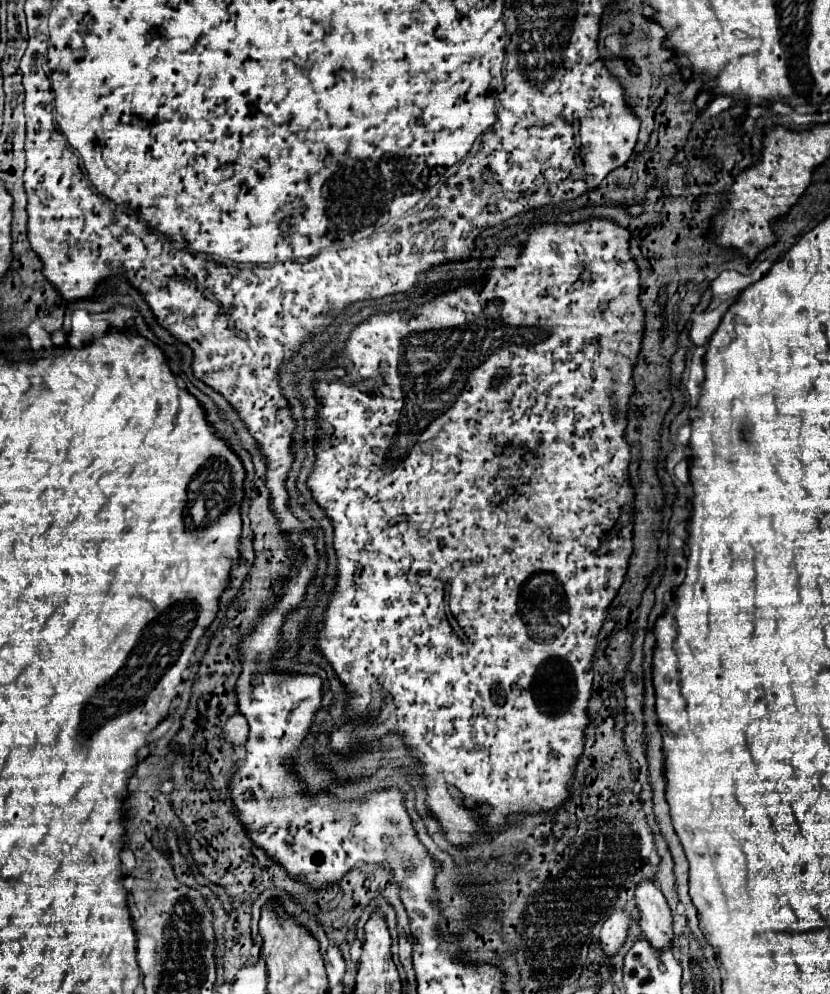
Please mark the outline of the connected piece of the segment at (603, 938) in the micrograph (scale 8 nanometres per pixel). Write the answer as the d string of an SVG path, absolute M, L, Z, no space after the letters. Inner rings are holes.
M616 912L612 914L600 932L600 942L602 942L602 950L612 956L624 942L626 938L626 930L628 930L628 914L626 912Z

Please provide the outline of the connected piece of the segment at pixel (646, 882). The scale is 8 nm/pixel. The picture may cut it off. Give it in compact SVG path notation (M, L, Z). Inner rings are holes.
M644 878L636 884L638 924L652 946L664 948L672 942L672 916L664 894L652 878Z

